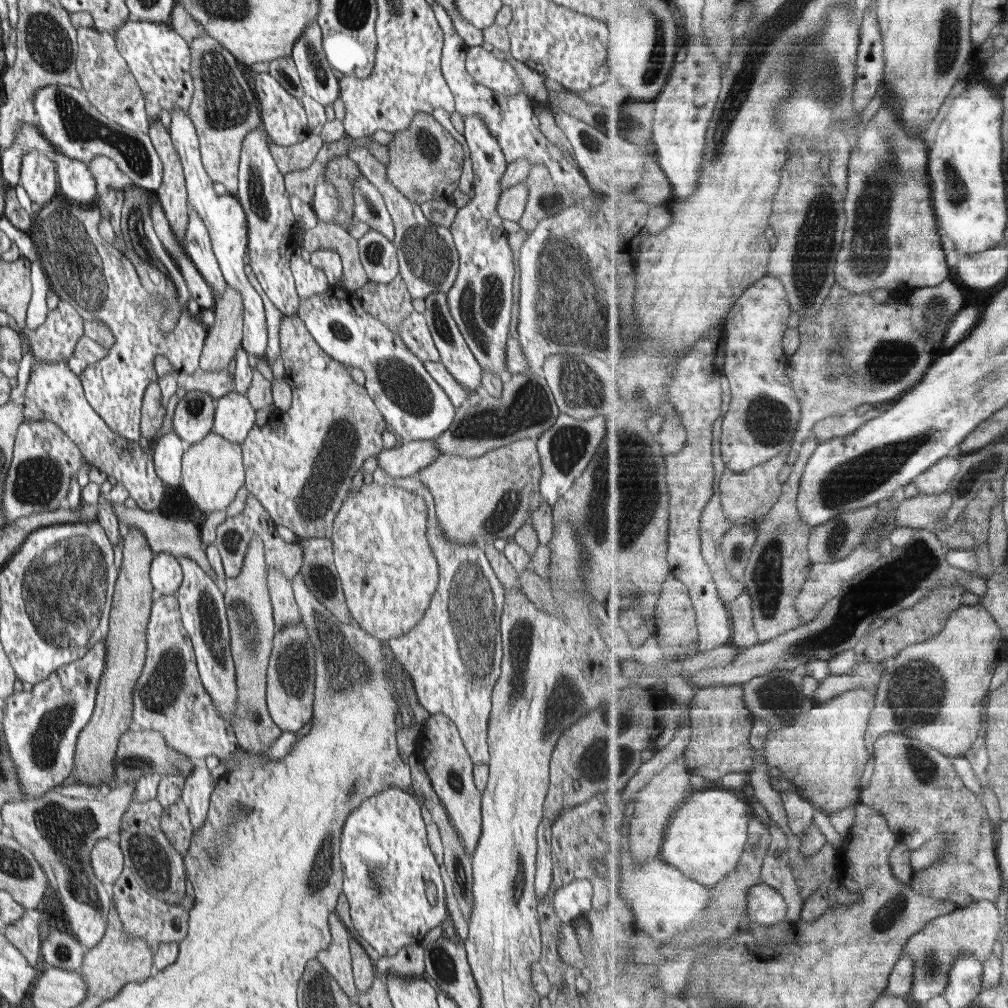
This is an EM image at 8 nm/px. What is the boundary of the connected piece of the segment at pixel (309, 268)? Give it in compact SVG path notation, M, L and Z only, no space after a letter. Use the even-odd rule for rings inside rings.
M299 251L292 255L290 268L295 278L297 295L301 300L310 298L315 294L321 295L332 285L328 282L324 271L312 266L310 261L306 262Z

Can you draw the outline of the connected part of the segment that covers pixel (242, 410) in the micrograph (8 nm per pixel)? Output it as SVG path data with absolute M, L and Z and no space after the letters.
M232 391L218 400L213 431L230 442L241 444L256 422L255 410L245 395Z

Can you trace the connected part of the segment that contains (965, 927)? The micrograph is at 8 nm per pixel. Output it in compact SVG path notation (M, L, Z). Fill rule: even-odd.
M981 900L970 906L961 907L952 914L933 919L923 932L910 939L906 947L906 955L912 955L917 962L915 972L915 991L911 1000L926 1004L935 996L945 994L950 984L953 964L962 955L972 954L979 956L984 962L994 954L994 946L998 934L998 914L996 901Z

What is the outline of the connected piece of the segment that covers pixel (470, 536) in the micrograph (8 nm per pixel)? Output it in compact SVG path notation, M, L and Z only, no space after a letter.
M531 438L502 445L483 456L470 459L455 455L440 455L432 464L417 473L418 480L433 496L439 527L449 540L457 544L482 541L491 543L493 538L502 536L504 528L508 528L510 524L514 524L516 532L530 518L530 512L534 513L542 502L539 491L539 478L542 474L540 454L537 451L537 441Z

